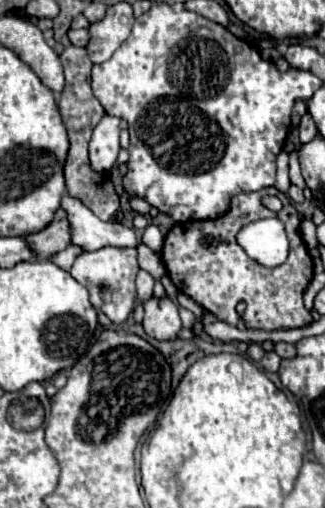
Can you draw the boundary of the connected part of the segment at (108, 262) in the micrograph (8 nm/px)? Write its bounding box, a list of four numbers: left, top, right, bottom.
[71,246,139,324]

